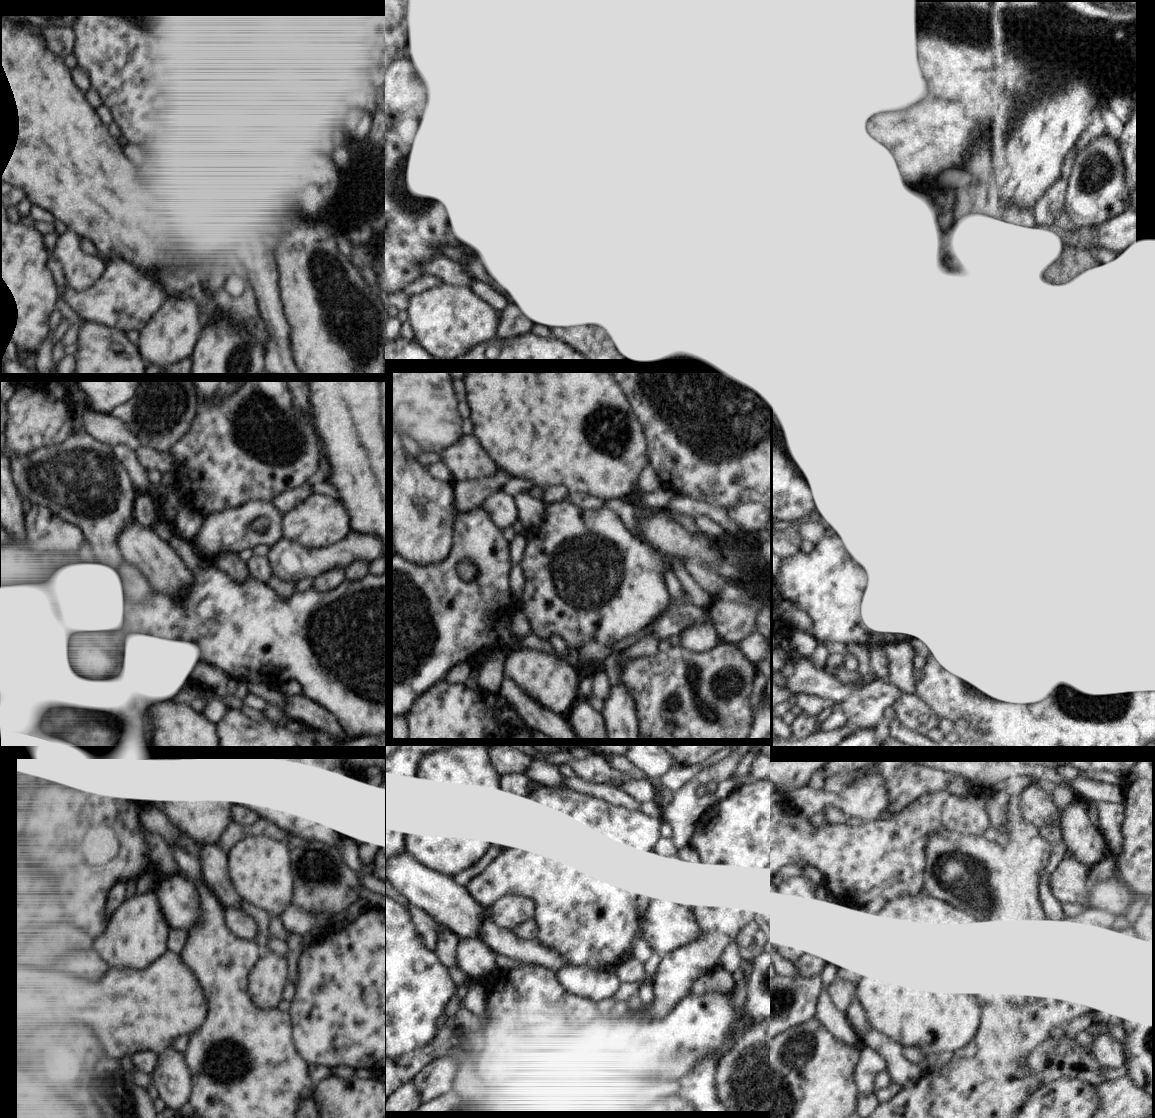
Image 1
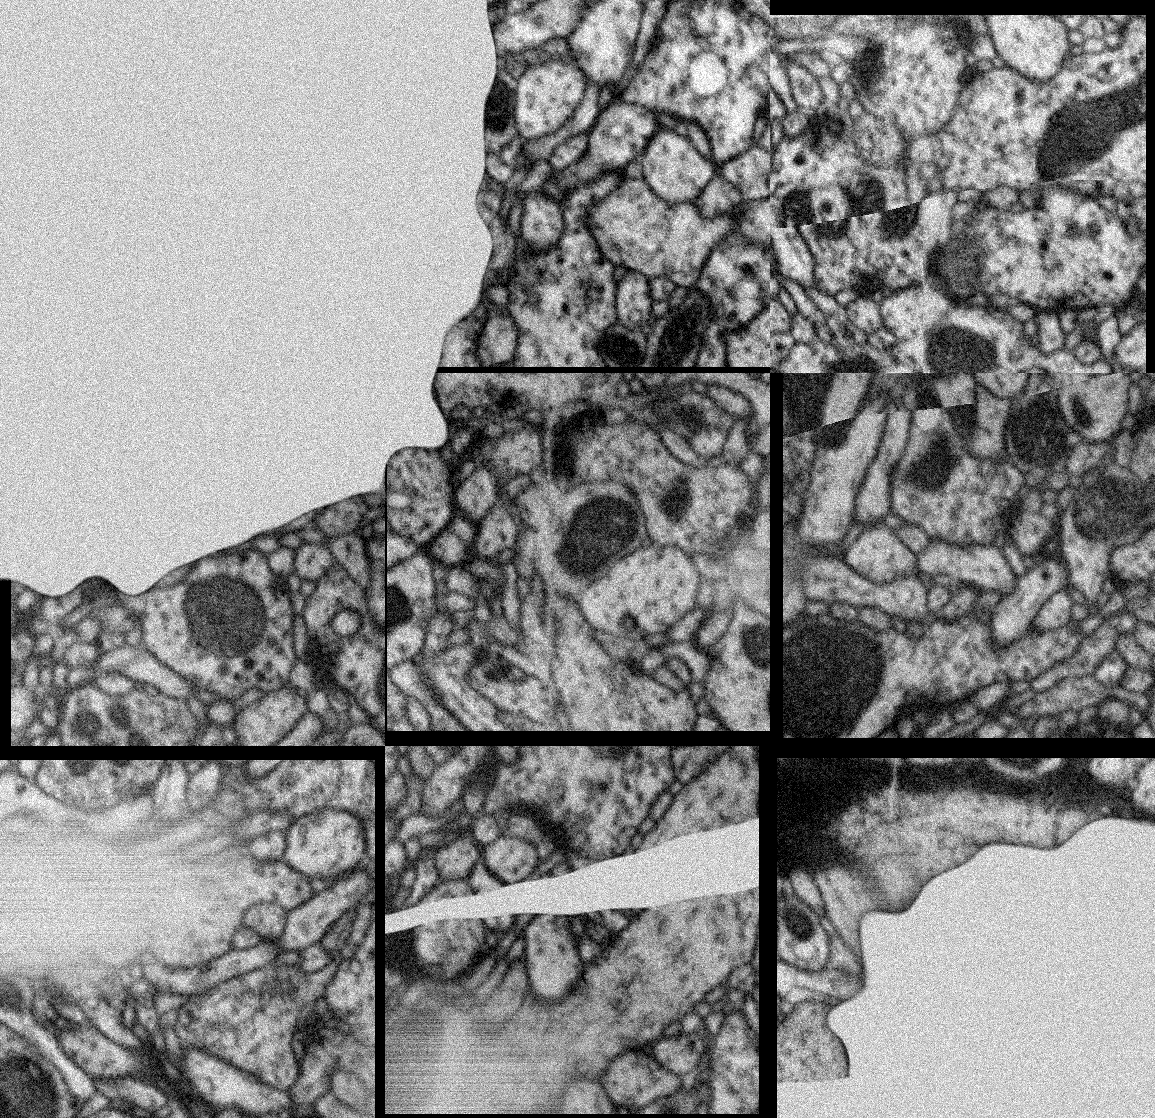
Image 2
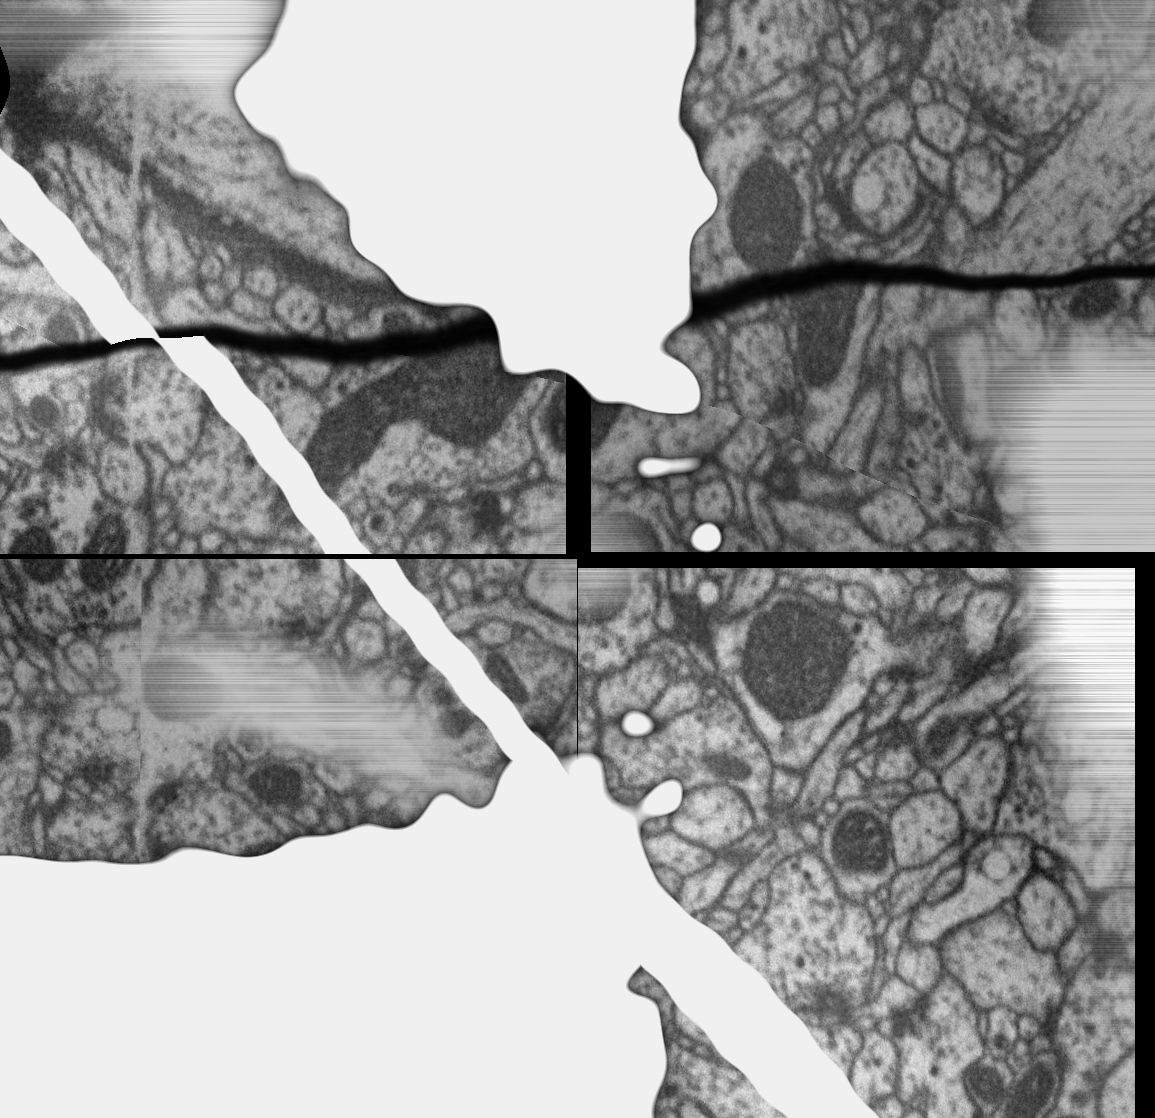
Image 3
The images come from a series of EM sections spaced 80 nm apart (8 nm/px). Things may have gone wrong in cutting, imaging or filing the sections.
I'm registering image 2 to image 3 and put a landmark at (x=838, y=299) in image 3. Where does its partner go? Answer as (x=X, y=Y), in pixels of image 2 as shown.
(x=821, y=376)

